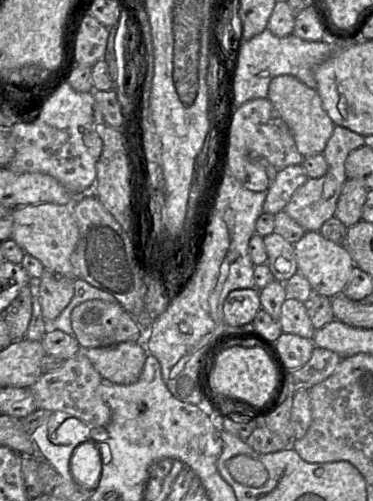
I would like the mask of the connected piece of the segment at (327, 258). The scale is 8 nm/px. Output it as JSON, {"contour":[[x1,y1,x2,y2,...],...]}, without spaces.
{"contour":[[308,231,294,244,298,273,303,275,311,285,313,293,328,298,342,294,346,287,354,263,344,245,338,245,325,239,317,231]]}

